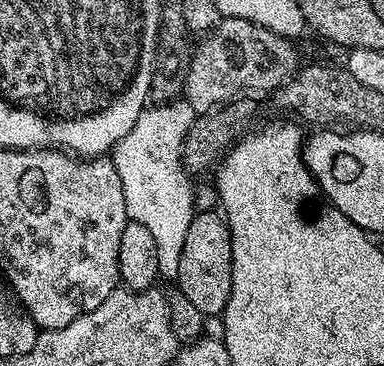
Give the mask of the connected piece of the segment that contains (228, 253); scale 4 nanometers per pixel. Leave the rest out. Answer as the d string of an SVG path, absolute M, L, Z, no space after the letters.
M213 211L194 214L187 229L175 281L178 281L177 289L202 315L224 314L233 288L233 240L228 222L220 214Z

